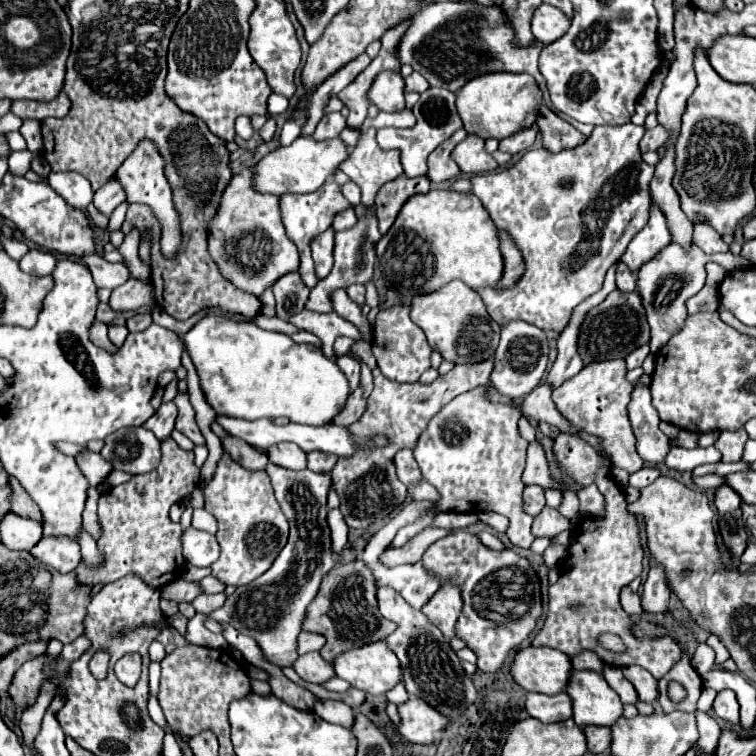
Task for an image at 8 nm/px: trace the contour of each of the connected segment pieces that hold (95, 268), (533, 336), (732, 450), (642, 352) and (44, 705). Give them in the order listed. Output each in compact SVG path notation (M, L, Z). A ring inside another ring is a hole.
M86 255L86 257L82 257L82 261L90 269L94 285L98 289L102 289L102 287L116 289L118 285L126 283L130 277L130 271L122 263L108 263L100 255Z
M510 321L502 325L502 337L496 347L496 361L494 371L490 375L490 383L498 389L498 393L520 399L528 395L536 385L540 385L546 365L548 365L548 339L546 333L534 325L528 325L526 321Z
M746 429L722 431L720 437L718 437L718 441L714 443L714 447L722 453L722 462L734 463L742 460L744 443L746 441L748 441Z
M642 345L642 347L638 347L636 351L632 351L628 357L626 357L626 365L628 365L628 369L634 369L634 367L640 367L642 365L642 361L646 359L646 355L648 355L648 345Z
M46 683L44 687L42 687L42 693L40 693L40 697L38 697L38 701L30 707L30 709L26 709L24 713L22 713L22 719L20 719L20 729L22 729L22 733L24 733L24 743L34 751L34 747L32 747L32 741L34 741L34 737L38 735L38 731L40 731L40 723L42 723L42 717L44 717L44 713L46 713L46 709L48 709L48 705L50 705L50 695L54 693L54 685L52 683Z

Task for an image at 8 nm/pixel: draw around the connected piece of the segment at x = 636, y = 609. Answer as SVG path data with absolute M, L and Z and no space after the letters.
M624 587L624 589L622 589L622 593L620 593L620 601L622 601L624 611L626 611L630 617L640 617L640 615L642 615L640 595L634 595L634 593L630 591L630 587Z

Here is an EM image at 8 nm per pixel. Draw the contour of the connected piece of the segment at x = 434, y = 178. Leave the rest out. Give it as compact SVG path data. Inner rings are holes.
M456 131L446 143L442 143L440 147L434 149L434 153L430 153L428 157L428 179L432 183L444 183L444 181L452 181L460 177L460 169L458 165L450 159L450 151L454 151L454 147L466 137L466 131Z

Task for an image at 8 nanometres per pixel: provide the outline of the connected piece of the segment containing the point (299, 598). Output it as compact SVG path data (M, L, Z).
M272 463L266 467L266 473L272 481L276 499L282 507L290 523L290 537L282 553L276 557L272 567L262 573L254 583L238 587L224 603L224 607L216 609L210 615L196 613L188 621L188 629L182 635L186 643L202 645L202 621L212 617L216 621L230 623L240 633L252 637L262 649L262 657L276 667L292 667L298 659L296 653L296 637L300 633L302 615L306 605L314 599L318 591L318 583L322 575L334 567L332 549L330 549L330 529L326 523L326 495L330 489L328 473L314 473L310 469L304 471L286 471L282 467L274 467Z

